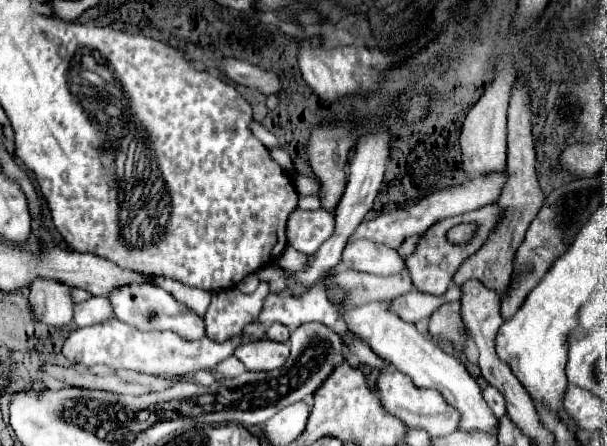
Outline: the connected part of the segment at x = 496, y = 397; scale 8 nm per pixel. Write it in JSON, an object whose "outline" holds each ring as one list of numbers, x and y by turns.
{"outline":[[489,385,487,389,483,389,483,399,493,409,493,413,497,413,499,417,505,413,505,399,503,399,503,395,495,387]]}

